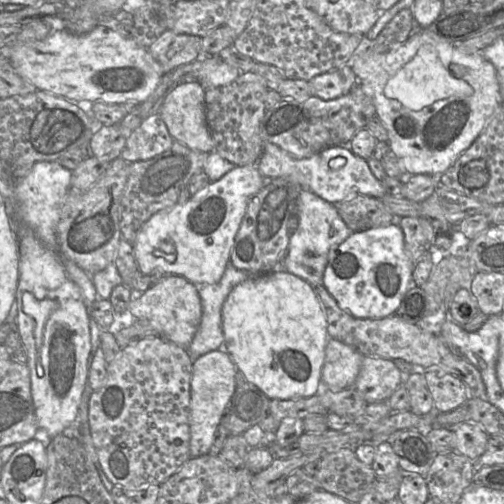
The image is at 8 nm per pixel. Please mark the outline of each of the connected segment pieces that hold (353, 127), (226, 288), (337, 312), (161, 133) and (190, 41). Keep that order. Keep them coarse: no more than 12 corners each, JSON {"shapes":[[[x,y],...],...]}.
{"shapes":[[[357,84],[333,100],[282,98],[260,135],[295,158],[349,147],[375,115]],[[230,262],[198,286],[202,316],[187,348],[192,361],[224,344],[222,306],[250,274]],[[315,288],[329,338],[364,357],[437,366],[468,397],[486,398],[480,371],[438,334],[395,314],[356,318]],[[155,113],[128,135],[121,158],[149,160],[173,141]],[[166,29],[148,47],[164,73],[199,58],[202,38]]]}

